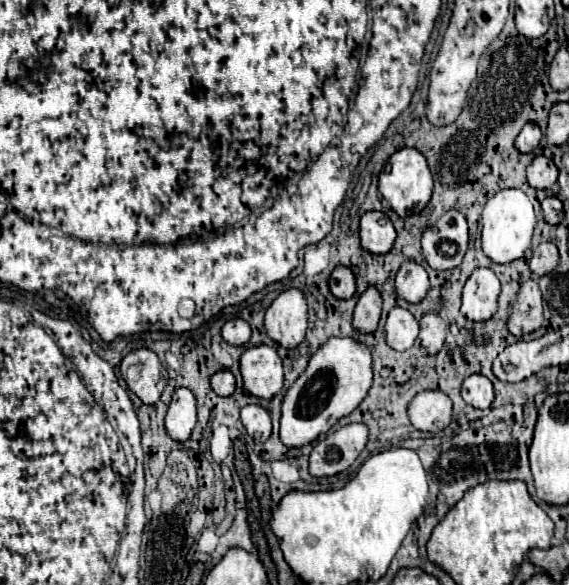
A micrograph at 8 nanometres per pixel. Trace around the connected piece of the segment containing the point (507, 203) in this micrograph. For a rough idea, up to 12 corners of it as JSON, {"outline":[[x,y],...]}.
{"outline":[[502,189],[482,211],[482,249],[510,263],[530,247],[536,215],[524,191]]}

